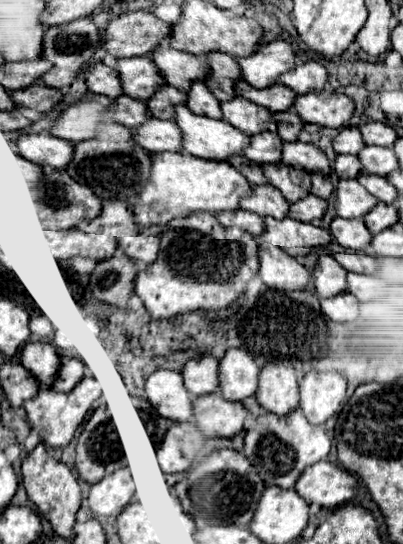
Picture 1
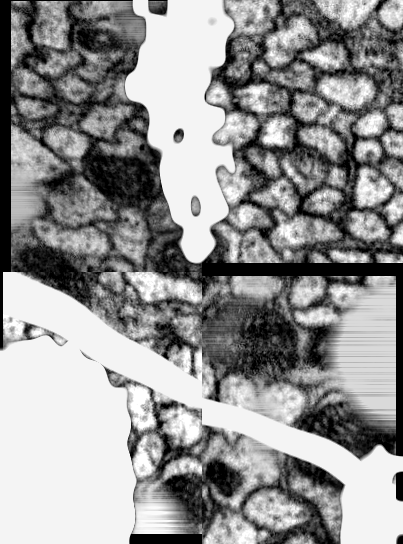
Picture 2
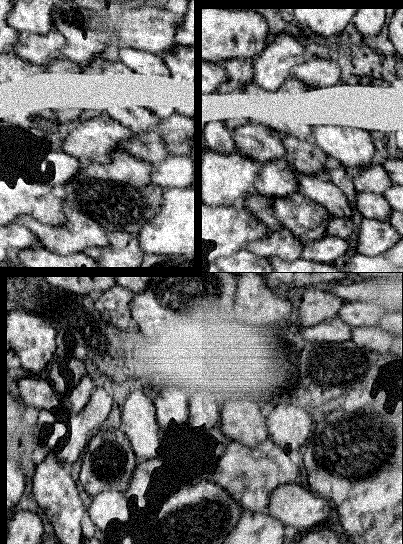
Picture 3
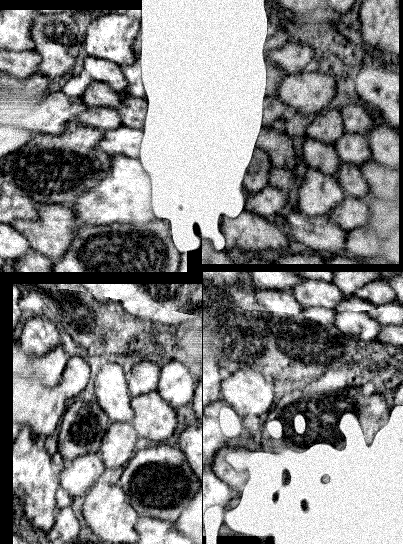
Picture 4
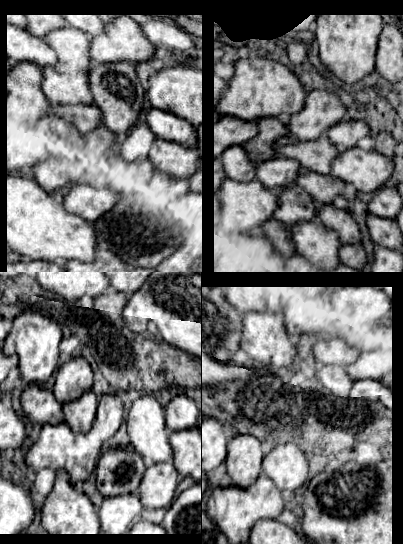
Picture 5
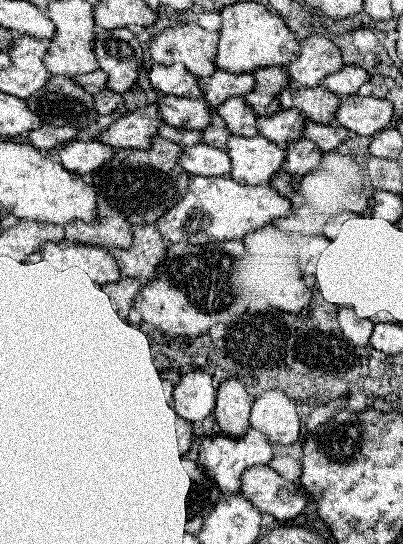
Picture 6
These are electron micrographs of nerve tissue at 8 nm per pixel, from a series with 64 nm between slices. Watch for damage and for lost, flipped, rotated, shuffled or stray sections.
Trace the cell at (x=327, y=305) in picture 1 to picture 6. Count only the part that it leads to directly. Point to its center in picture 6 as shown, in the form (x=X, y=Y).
(x=355, y=325)

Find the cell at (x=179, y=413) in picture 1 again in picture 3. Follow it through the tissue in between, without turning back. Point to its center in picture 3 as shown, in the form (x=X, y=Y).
(x=138, y=422)

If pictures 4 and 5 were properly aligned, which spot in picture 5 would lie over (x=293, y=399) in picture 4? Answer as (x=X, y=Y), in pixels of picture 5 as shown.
(x=329, y=470)

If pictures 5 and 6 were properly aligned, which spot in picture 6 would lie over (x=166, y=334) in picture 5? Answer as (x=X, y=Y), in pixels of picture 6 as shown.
(x=145, y=319)

